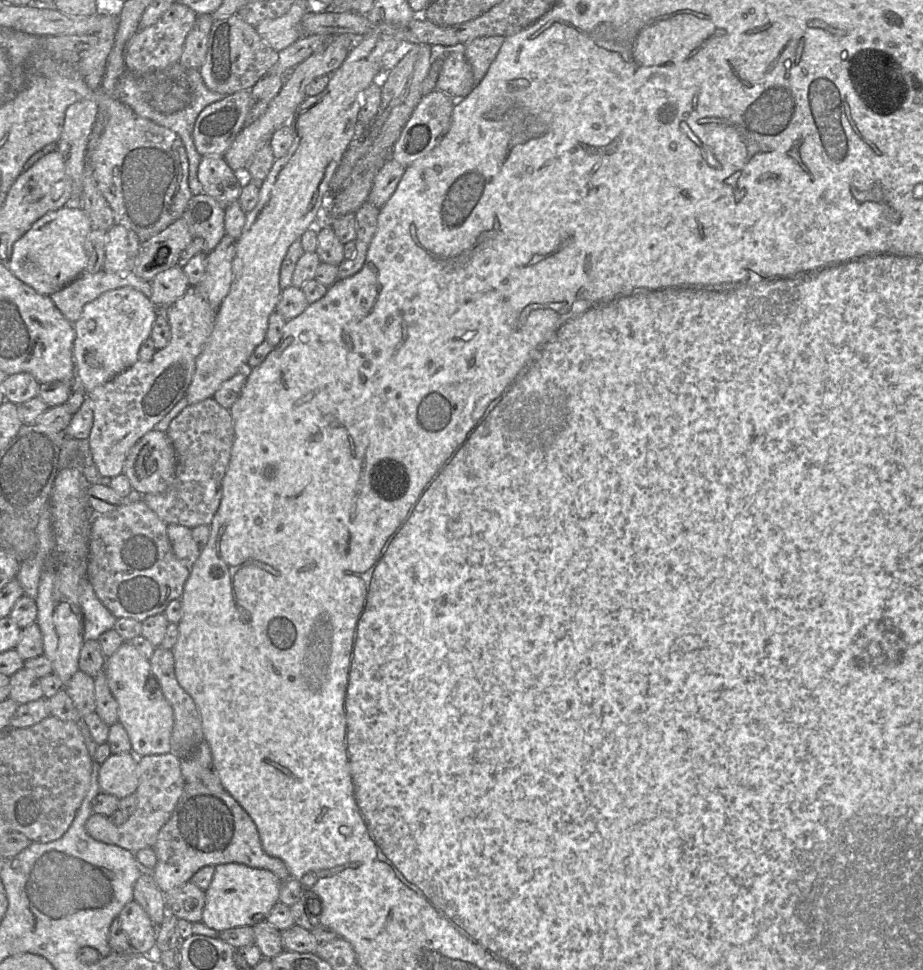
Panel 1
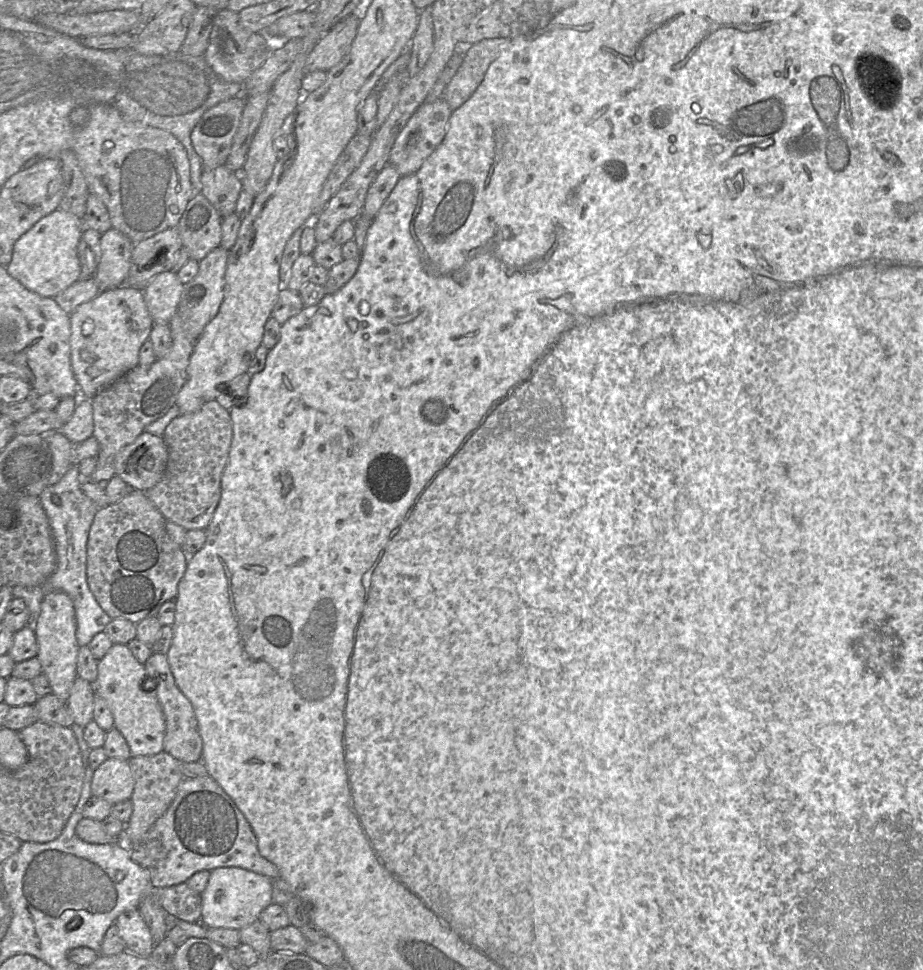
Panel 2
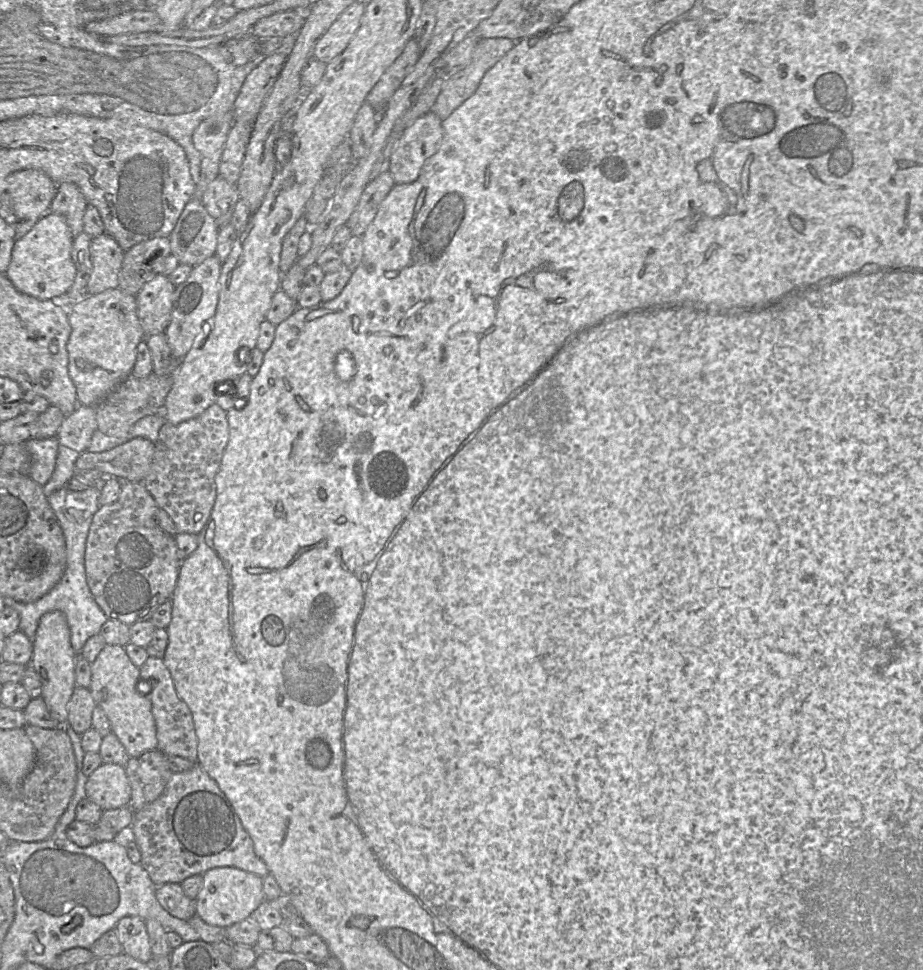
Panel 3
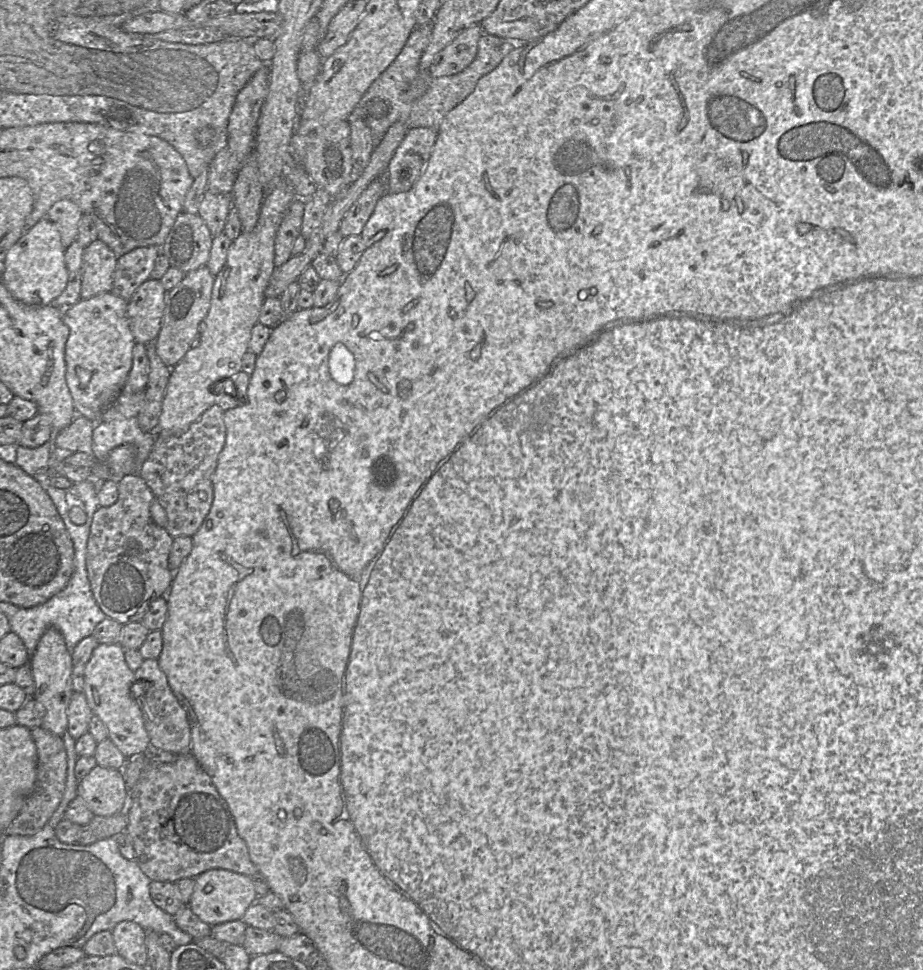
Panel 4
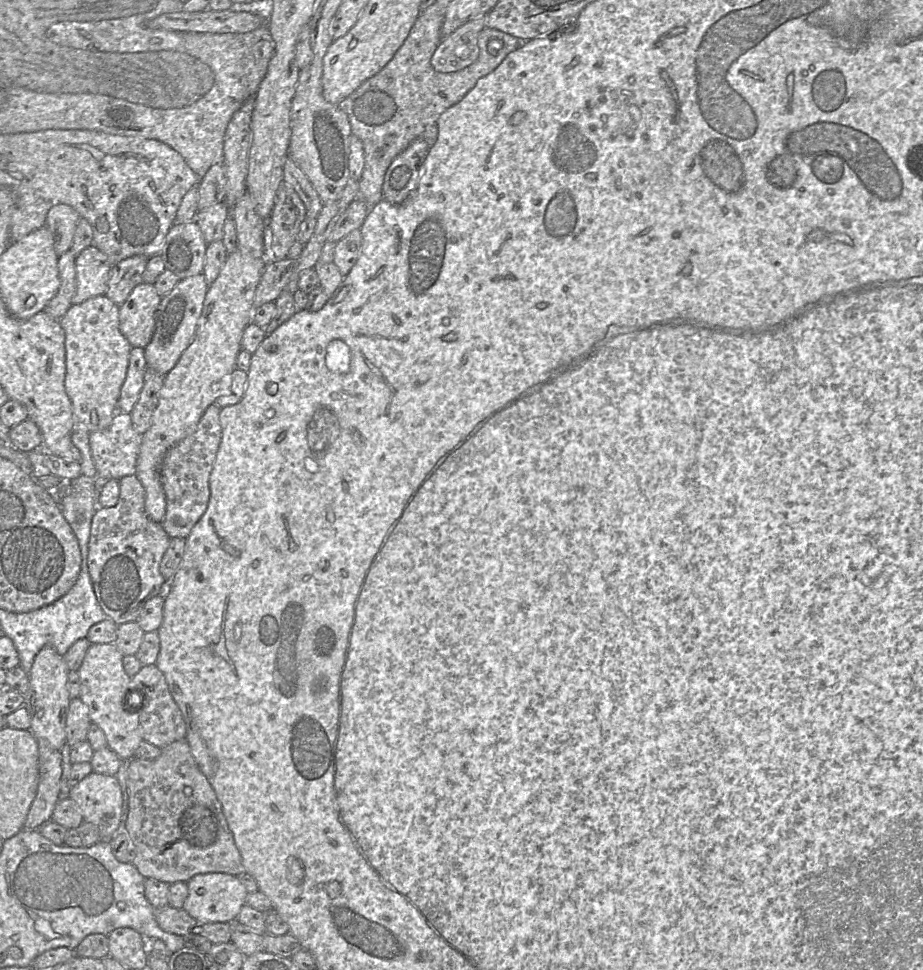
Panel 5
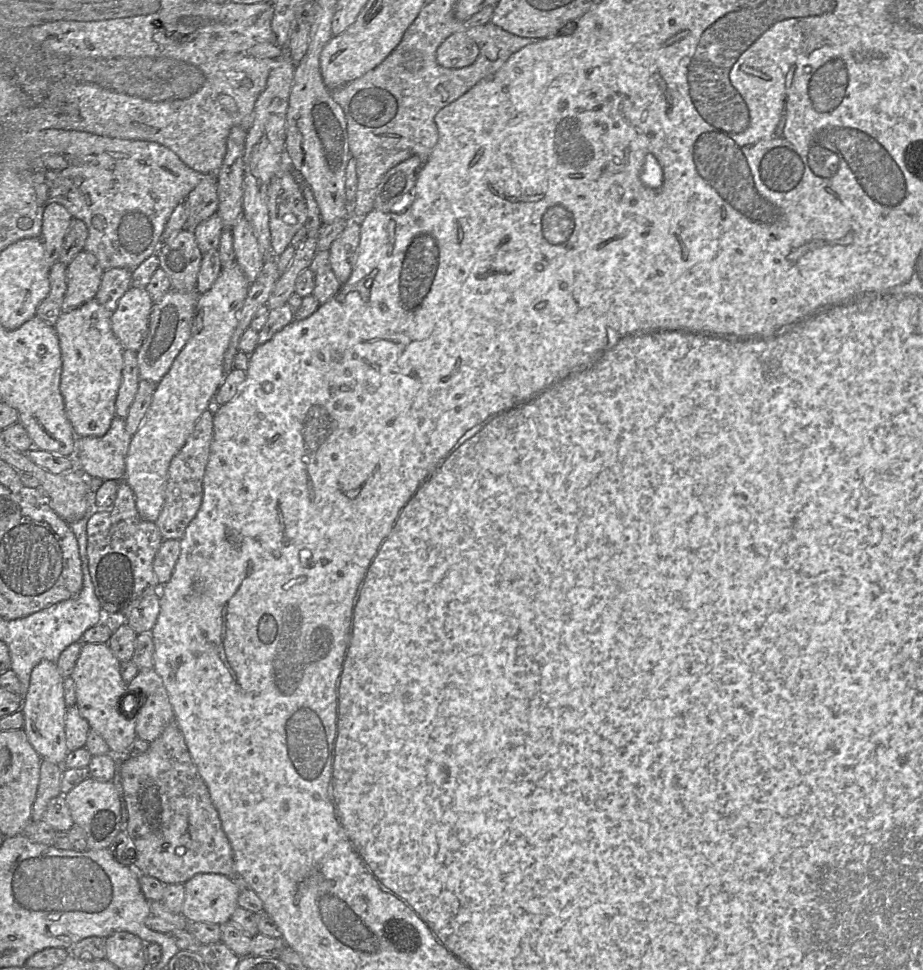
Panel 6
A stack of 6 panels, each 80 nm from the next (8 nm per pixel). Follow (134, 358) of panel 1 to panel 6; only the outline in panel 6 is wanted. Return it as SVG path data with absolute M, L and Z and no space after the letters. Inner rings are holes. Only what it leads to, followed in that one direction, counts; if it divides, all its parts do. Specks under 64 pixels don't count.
M96 299L68 312L62 312L54 327L59 340L62 357L60 391L65 411L77 437L103 436L115 417L117 393L122 381L124 348L111 328L111 315Z

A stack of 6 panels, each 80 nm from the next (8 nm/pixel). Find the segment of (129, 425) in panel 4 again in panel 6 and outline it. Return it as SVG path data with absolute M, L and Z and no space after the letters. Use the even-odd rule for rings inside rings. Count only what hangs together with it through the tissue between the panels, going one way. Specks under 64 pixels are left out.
M115 416L108 431L100 437L75 437L74 454L71 456L73 469L82 472L86 478L121 481L125 475L125 460L132 435L125 429L125 419Z

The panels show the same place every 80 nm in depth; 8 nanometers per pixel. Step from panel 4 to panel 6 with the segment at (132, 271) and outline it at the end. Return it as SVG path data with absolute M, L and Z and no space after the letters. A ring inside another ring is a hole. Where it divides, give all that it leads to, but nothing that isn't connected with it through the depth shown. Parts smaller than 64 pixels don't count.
M126 268L104 271L94 299L109 313L116 310L120 298L131 288L132 271Z

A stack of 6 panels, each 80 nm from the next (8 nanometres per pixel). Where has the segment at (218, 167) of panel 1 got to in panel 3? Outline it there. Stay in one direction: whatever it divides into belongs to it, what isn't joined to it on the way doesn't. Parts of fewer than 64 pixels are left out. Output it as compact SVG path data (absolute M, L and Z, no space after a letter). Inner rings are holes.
M218 176L208 184L201 202L220 228L230 223L239 199L240 196L236 184L231 184L221 176Z

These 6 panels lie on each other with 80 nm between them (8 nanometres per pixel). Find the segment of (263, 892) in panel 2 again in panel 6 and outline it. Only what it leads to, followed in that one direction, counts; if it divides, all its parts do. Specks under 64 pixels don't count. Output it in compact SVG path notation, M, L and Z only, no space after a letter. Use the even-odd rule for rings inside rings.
M199 873L184 883L182 914L194 922L222 924L236 909L240 889L223 874Z

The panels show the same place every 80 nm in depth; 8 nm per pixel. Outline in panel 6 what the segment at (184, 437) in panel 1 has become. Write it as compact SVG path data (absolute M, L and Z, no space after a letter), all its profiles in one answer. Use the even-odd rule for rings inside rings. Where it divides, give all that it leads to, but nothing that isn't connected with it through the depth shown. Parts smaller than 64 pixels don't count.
M213 408L202 413L185 445L171 460L165 489L165 502L154 522L163 540L177 539L180 541L187 526L201 507L204 494L204 476L213 439L213 417Z

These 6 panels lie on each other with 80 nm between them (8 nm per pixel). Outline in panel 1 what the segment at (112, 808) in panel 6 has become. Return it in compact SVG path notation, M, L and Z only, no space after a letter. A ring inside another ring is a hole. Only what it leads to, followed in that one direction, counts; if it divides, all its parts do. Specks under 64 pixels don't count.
M131 751L111 754L101 765L98 773L101 793L119 799L135 793L138 780L138 757Z

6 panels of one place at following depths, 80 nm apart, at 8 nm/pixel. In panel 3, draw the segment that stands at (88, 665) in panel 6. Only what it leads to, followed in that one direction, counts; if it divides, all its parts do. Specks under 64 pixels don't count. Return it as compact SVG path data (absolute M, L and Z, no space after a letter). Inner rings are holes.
M106 645L91 663L91 684L89 690L111 724L113 732L123 744L130 757L139 757L145 752L157 749L156 724L152 714L150 693L142 695L137 690L140 668L128 657L125 647Z

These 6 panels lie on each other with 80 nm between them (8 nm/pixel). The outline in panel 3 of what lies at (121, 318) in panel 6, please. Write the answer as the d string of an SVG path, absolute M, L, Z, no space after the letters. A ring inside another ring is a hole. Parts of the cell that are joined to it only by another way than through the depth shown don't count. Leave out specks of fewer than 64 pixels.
M156 274L135 295L145 337L163 333L169 325L175 288L167 276Z

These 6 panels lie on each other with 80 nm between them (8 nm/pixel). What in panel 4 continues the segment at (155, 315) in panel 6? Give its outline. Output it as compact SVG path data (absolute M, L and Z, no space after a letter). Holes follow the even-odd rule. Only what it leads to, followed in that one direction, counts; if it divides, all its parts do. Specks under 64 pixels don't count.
M205 265L186 273L176 287L166 292L161 329L155 339L155 346L157 355L170 369L179 363L198 337L210 308L214 280L215 276Z

